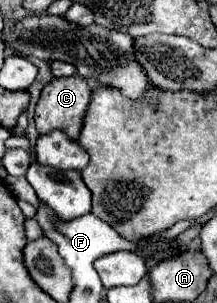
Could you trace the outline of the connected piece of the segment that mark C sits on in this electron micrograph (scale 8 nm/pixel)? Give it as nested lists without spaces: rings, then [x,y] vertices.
[[[53,78],[41,92],[35,108],[35,124],[39,134],[47,134],[55,128],[67,132],[69,138],[77,140],[83,116],[89,108],[91,86],[79,78]]]

